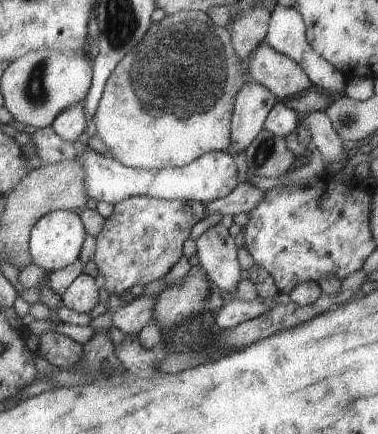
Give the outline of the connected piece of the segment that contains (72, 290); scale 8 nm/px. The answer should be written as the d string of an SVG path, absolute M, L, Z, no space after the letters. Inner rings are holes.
M82 273L62 295L62 302L77 313L90 313L100 303L99 290L95 278L87 273Z

